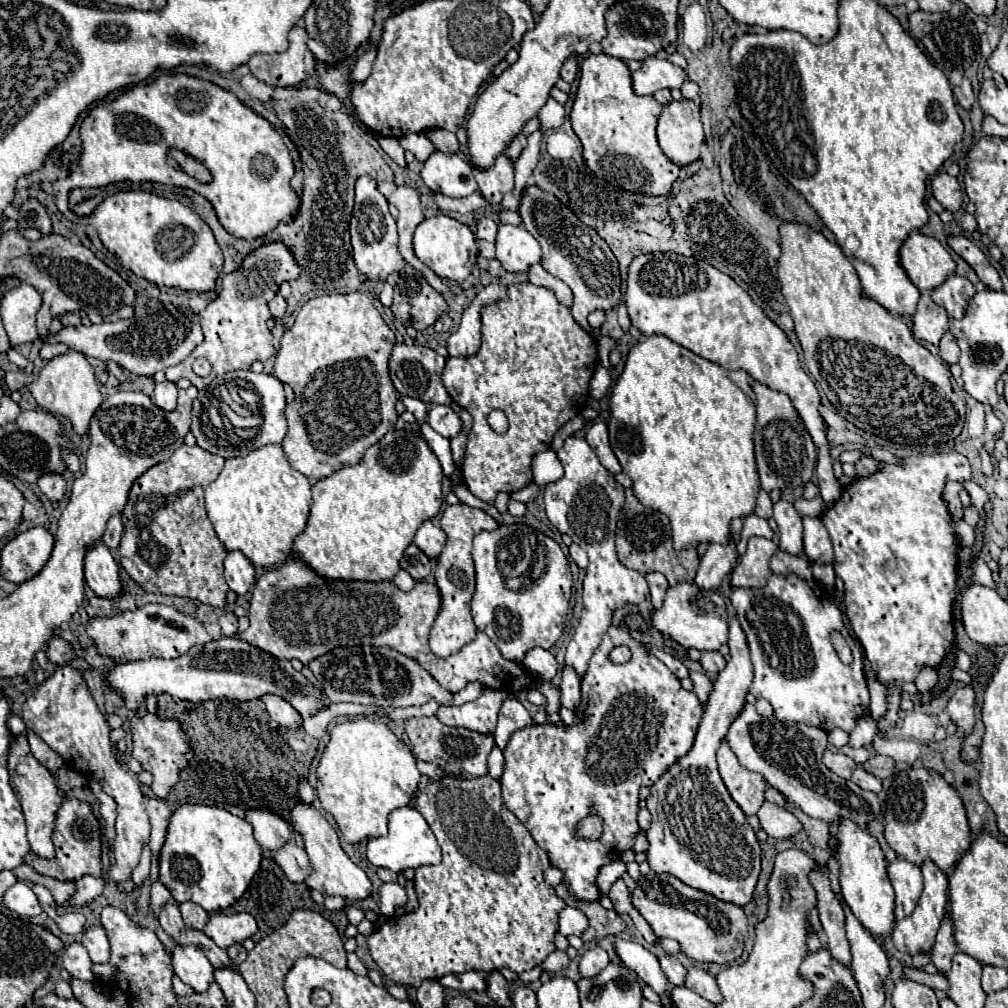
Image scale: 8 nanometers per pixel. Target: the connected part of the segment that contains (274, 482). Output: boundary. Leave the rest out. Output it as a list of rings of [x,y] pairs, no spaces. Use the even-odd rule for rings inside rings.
[[[278,444],[226,460],[220,476],[204,492],[208,518],[224,548],[240,550],[256,568],[288,560],[294,538],[306,528],[312,500],[308,478],[288,464]]]

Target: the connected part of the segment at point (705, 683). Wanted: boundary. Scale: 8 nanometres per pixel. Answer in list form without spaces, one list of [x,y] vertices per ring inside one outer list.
[[[690,672],[690,680],[692,680],[692,686],[694,686],[692,692],[698,696],[700,704],[706,706],[710,690],[712,690],[712,680],[706,674],[702,674],[702,672]]]

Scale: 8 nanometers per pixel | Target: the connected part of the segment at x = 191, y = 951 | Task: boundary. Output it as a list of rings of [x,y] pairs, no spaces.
[[[178,944],[172,952],[172,968],[174,974],[196,992],[206,992],[210,982],[214,982],[214,966],[198,946],[182,946]]]

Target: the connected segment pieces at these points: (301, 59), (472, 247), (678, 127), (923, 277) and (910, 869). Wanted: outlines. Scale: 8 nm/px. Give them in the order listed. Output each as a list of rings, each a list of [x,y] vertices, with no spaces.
[[[304,28],[290,30],[290,48],[282,54],[254,54],[248,60],[250,72],[264,84],[274,88],[290,88],[314,74],[314,54],[306,46]]]
[[[436,214],[418,224],[418,228],[414,232],[414,252],[440,278],[462,284],[470,276],[470,272],[476,264],[478,244],[476,244],[474,232],[466,224],[462,224],[450,216],[444,216],[444,214]]]
[[[686,98],[666,104],[658,118],[658,142],[676,166],[696,162],[700,158],[700,146],[704,144],[700,108]]]
[[[914,230],[902,244],[900,260],[920,292],[938,288],[956,270],[956,262],[950,252],[936,238],[924,236],[918,230]]]
[[[896,858],[888,864],[888,878],[896,892],[896,920],[902,920],[910,916],[918,904],[922,894],[922,872],[904,858]]]

